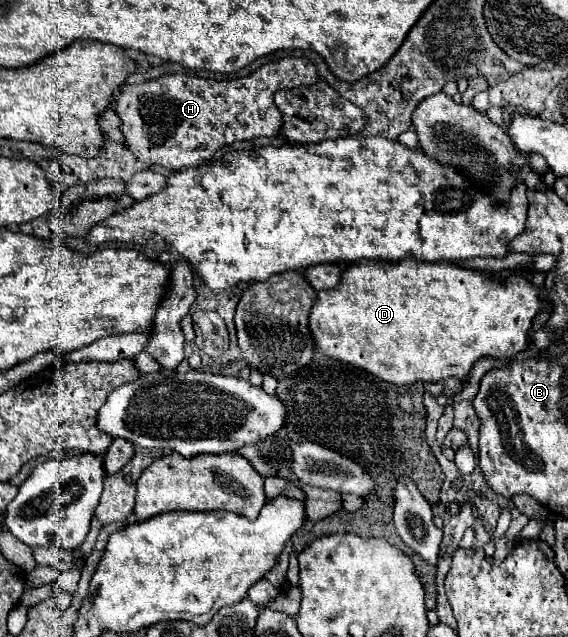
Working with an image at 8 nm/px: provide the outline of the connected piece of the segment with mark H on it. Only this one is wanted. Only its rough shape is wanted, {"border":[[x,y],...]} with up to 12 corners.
{"border":[[304,58],[230,80],[166,74],[116,98],[138,160],[180,170],[276,136]]}

